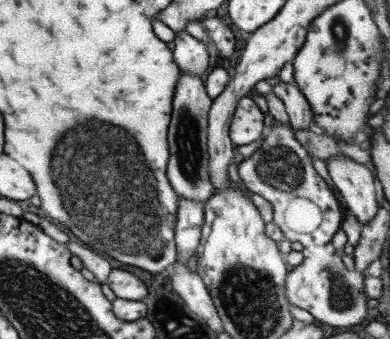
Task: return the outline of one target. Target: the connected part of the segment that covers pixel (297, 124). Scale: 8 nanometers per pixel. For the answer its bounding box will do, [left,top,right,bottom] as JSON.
[272,80,313,130]

